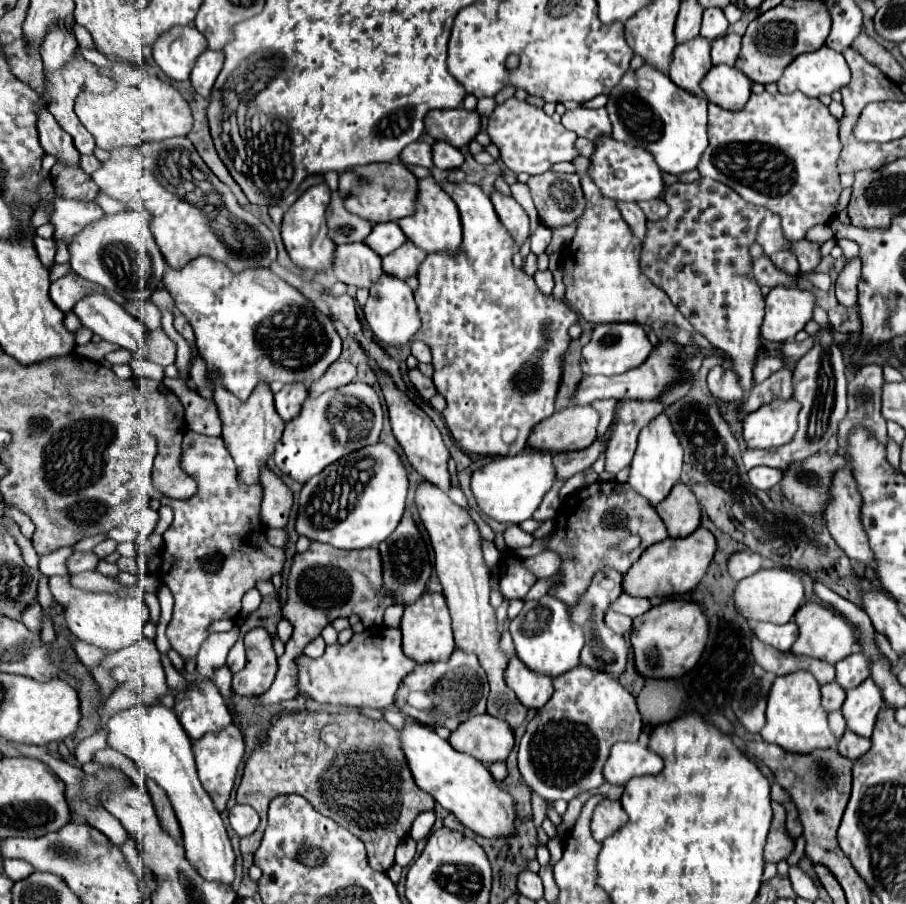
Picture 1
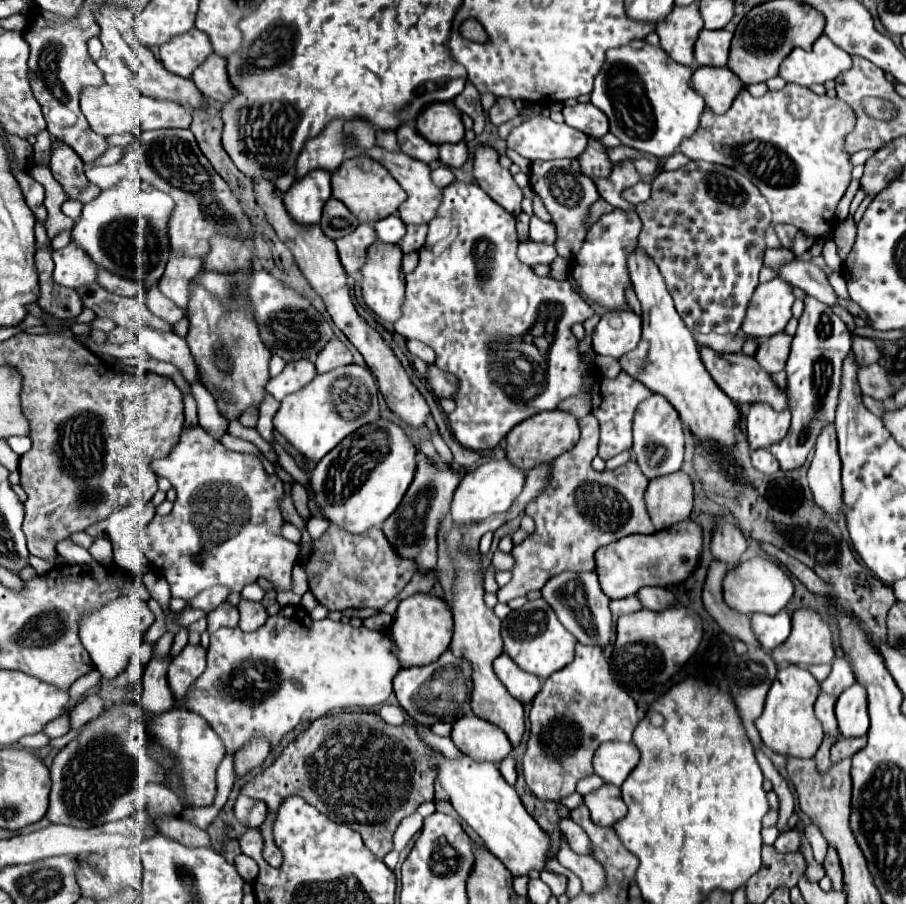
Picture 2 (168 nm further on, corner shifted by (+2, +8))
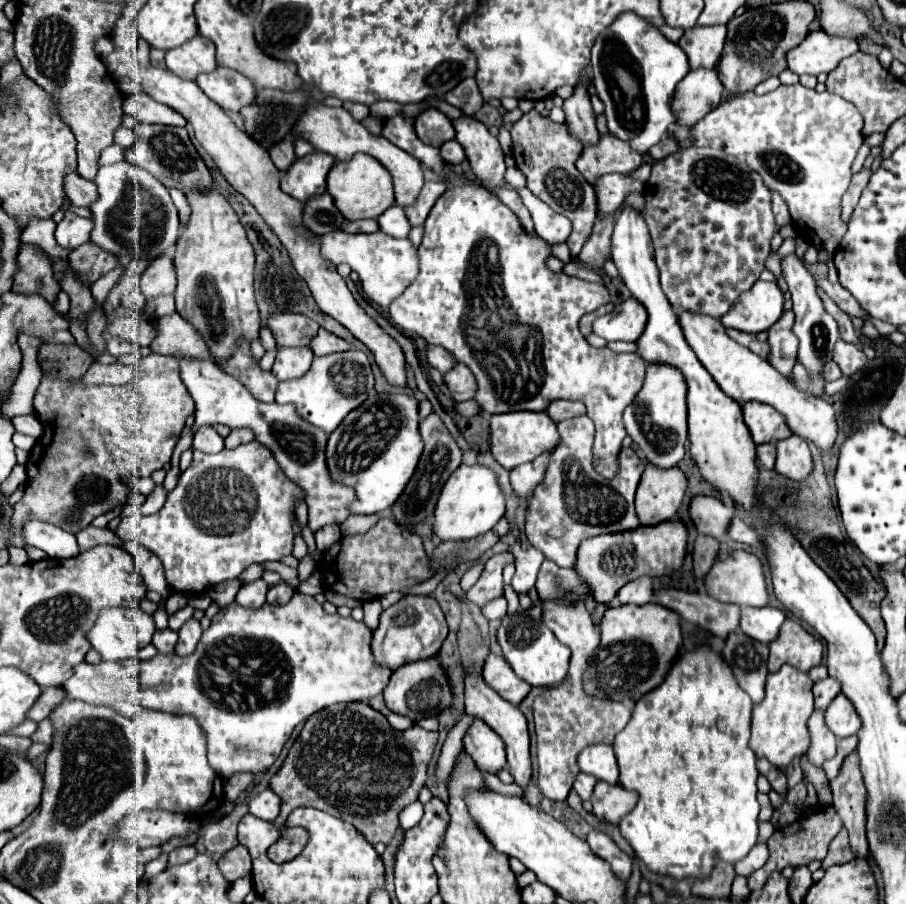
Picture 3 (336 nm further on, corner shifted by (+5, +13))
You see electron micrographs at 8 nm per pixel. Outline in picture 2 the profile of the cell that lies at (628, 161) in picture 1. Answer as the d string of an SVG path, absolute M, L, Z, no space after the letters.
M652 157L648 161L642 159L630 159L630 163L636 167L636 171L640 173L640 177L654 177L658 171L658 159Z

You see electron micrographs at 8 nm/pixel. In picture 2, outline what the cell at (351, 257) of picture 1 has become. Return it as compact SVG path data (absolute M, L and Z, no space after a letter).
M358 225L358 229L354 233L342 237L342 239L336 239L338 257L348 275L362 269L362 265L366 263L366 253L368 253L370 245L374 245L374 241L376 241L376 233L374 233L372 225Z

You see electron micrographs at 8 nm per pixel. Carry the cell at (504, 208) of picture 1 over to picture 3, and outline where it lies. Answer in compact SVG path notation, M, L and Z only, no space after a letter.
M463 114L461 118L453 120L453 126L457 132L455 140L463 146L467 160L471 162L471 168L481 184L503 186L505 162L499 140L491 136L487 126L473 116Z

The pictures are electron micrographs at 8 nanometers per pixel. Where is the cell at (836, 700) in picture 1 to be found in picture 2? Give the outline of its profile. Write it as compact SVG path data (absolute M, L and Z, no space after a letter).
M820 693L818 701L816 701L816 717L822 721L824 733L828 735L836 735L838 725L836 725L836 715L834 715L834 705L836 705L836 697L828 695L828 693Z

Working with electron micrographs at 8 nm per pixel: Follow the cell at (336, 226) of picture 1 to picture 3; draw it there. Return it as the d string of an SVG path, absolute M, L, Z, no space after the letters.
M327 192L311 196L311 200L303 204L303 224L315 234L337 230L341 228L343 222L345 222L343 214L335 208L333 198Z

